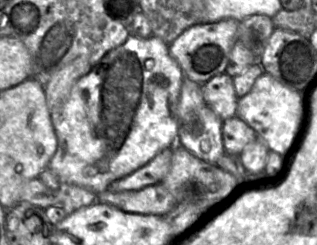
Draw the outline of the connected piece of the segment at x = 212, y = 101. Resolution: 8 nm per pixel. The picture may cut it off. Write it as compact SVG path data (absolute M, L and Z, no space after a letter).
M225 72L201 85L206 104L224 121L237 115L238 97L233 78Z

